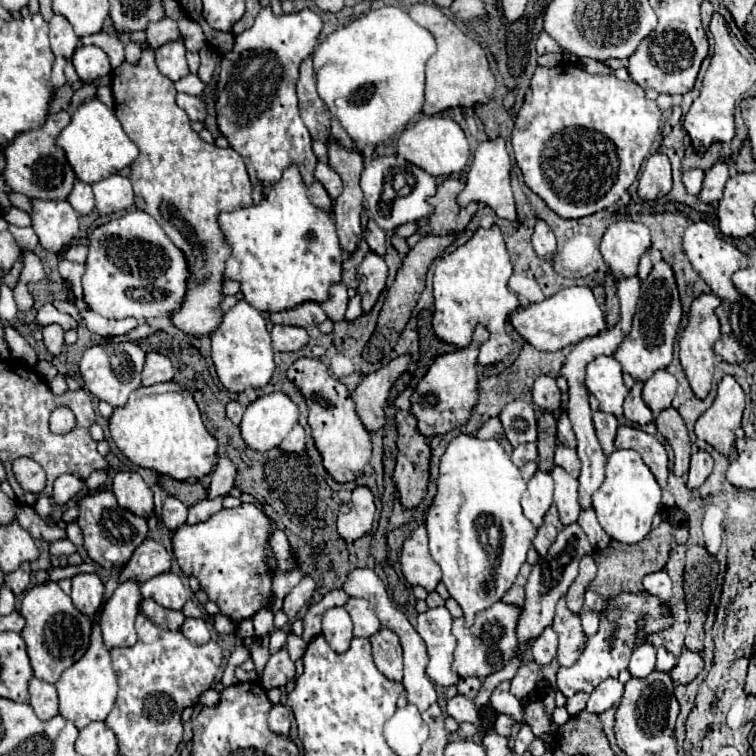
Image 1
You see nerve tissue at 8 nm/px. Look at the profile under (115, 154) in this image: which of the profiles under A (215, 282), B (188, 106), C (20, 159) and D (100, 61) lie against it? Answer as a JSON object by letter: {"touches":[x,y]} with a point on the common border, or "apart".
{"A":{"touches":[127,136]},"B":"apart","C":{"touches":[63,150]},"D":"apart"}

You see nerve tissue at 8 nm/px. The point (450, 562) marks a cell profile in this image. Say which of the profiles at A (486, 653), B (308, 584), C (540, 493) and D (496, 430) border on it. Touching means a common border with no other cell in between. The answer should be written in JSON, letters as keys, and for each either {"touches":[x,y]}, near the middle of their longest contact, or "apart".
{"A":{"touches":[476,615]},"B":"apart","C":{"touches":[522,508]},"D":{"touches":[486,439]}}

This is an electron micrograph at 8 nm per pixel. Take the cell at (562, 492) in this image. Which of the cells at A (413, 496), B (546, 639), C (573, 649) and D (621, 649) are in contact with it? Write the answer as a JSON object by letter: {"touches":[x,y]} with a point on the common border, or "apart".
{"A":"apart","B":"apart","C":"apart","D":"apart"}

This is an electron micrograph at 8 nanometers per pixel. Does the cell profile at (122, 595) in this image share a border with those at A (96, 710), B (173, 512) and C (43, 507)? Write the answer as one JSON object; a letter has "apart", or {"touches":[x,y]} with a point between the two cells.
{"A":{"touches":[101,636]},"B":"apart","C":"apart"}

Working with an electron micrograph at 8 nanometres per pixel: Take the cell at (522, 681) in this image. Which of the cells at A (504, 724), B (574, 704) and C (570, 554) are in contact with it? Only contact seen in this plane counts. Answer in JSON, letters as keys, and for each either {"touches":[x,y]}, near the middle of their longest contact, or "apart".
{"A":"apart","B":"apart","C":{"touches":[518,668]}}

